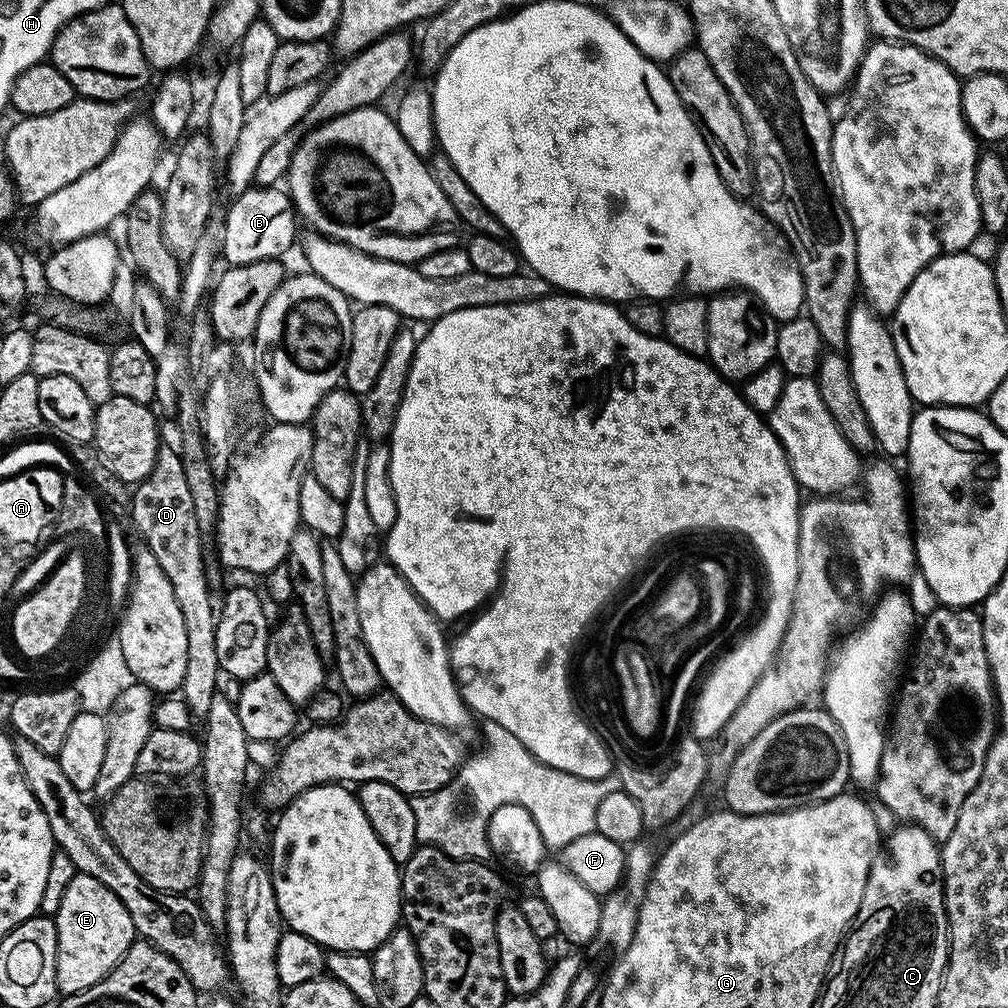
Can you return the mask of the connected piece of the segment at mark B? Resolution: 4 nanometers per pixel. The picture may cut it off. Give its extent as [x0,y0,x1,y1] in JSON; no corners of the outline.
[222,186,298,265]

